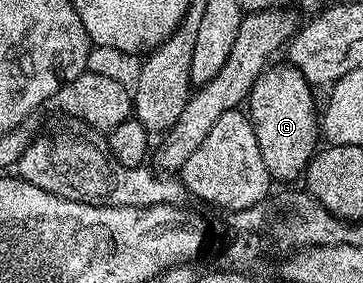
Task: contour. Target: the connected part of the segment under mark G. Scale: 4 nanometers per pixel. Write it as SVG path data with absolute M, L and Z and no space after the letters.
M265 68L250 90L247 115L270 177L274 181L300 181L319 148L319 104L313 101L314 89L307 78L301 72L285 68Z

